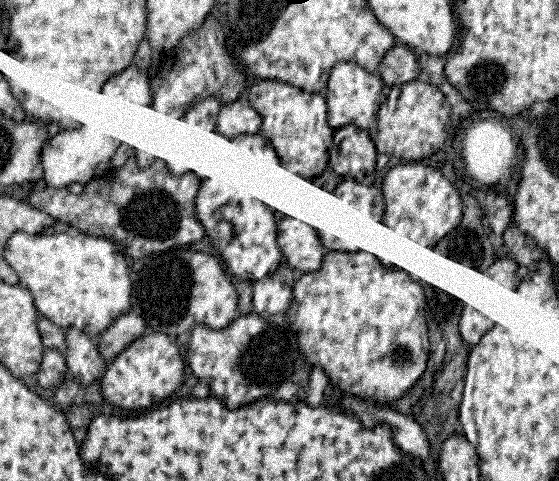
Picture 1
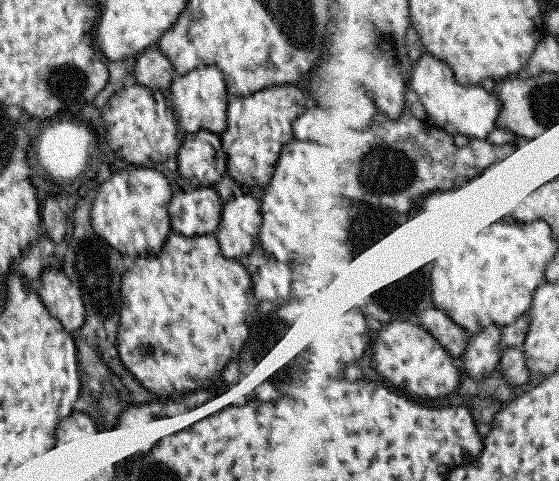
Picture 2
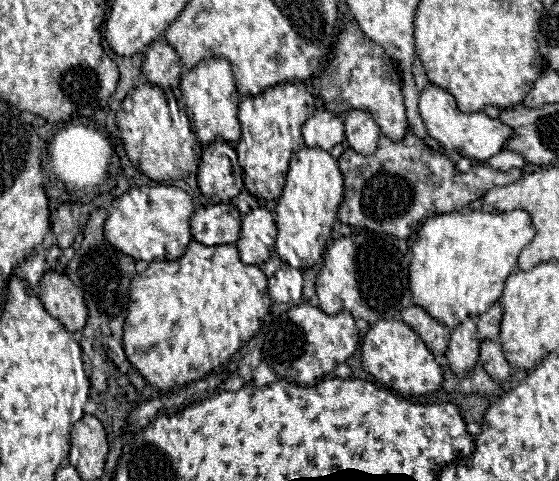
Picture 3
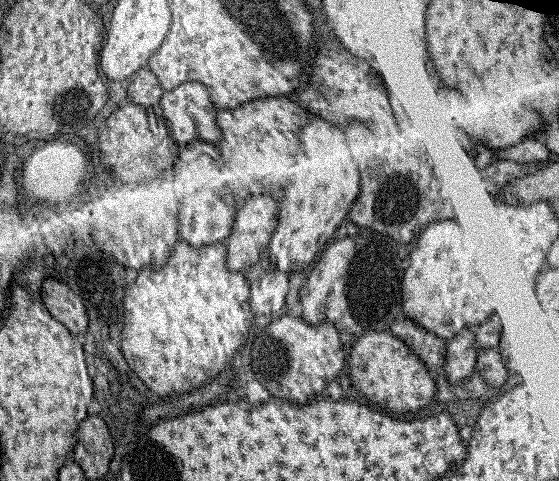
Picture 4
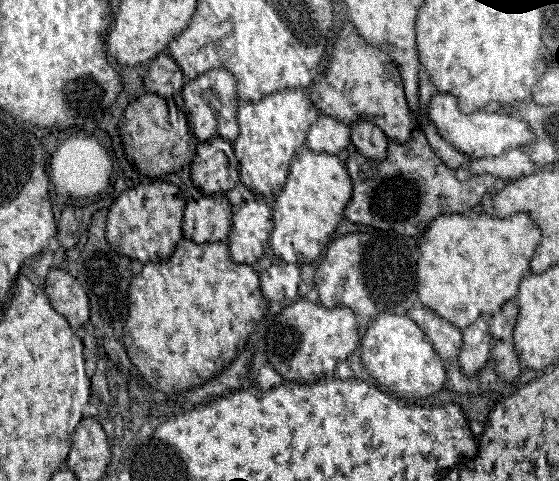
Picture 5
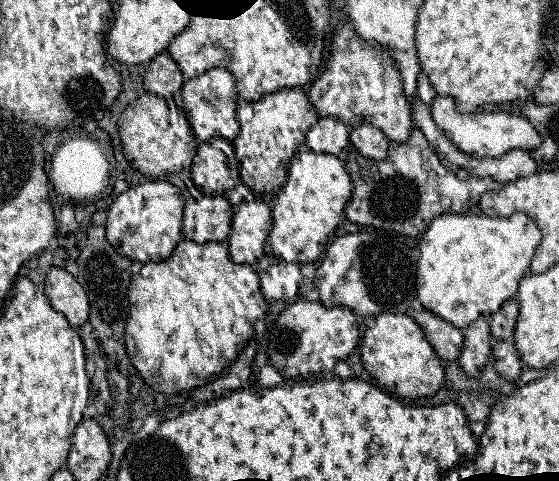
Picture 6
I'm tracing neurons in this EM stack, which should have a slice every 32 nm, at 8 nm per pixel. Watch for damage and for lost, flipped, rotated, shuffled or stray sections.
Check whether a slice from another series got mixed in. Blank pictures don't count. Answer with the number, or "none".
none

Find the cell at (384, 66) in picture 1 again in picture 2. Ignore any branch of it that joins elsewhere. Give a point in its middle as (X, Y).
(154, 70)

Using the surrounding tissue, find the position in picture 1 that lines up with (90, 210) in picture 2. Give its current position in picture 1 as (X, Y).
(463, 205)

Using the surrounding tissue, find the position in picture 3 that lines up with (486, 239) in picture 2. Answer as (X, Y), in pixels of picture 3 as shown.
(465, 228)

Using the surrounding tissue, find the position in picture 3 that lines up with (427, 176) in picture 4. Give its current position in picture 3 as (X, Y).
(422, 171)

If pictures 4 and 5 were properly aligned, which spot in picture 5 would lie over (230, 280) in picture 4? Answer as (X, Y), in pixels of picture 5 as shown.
(238, 271)

